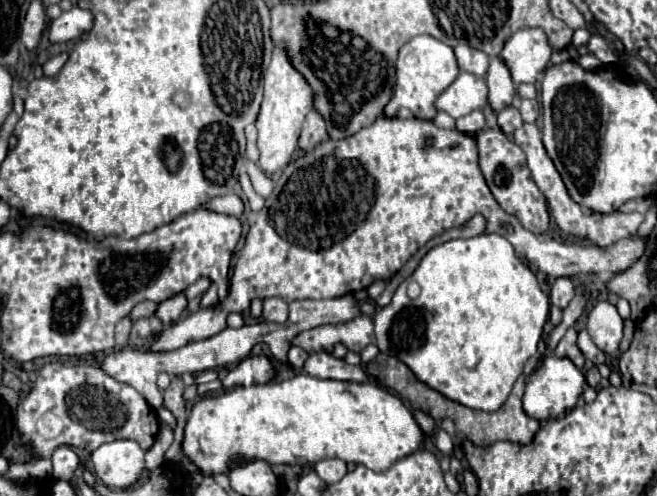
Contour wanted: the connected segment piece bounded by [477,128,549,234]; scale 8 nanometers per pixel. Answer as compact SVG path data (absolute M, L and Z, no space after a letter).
M499 128L481 130L477 134L477 146L479 146L479 166L481 166L481 172L483 172L485 180L487 180L489 190L493 192L495 200L499 202L499 206L505 212L517 216L519 222L527 230L531 230L535 234L547 232L547 228L549 228L547 202L545 202L545 196L541 194L541 190L537 188L537 184L531 180L531 174L529 174L523 150L509 136L505 136Z

